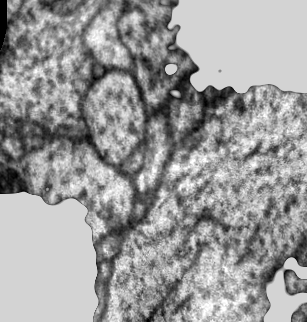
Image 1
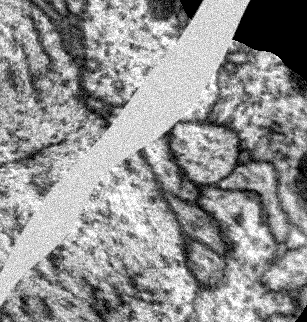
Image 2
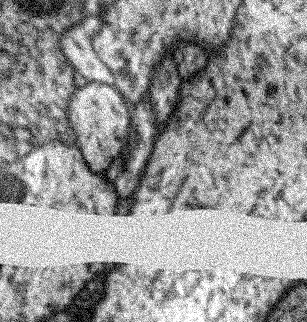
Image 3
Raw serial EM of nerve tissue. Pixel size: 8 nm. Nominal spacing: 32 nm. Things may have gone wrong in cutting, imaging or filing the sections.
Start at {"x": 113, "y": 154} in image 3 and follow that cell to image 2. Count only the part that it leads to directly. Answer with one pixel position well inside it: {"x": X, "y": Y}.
{"x": 209, "y": 156}

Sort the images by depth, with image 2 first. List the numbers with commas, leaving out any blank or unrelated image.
2, 3, 1

